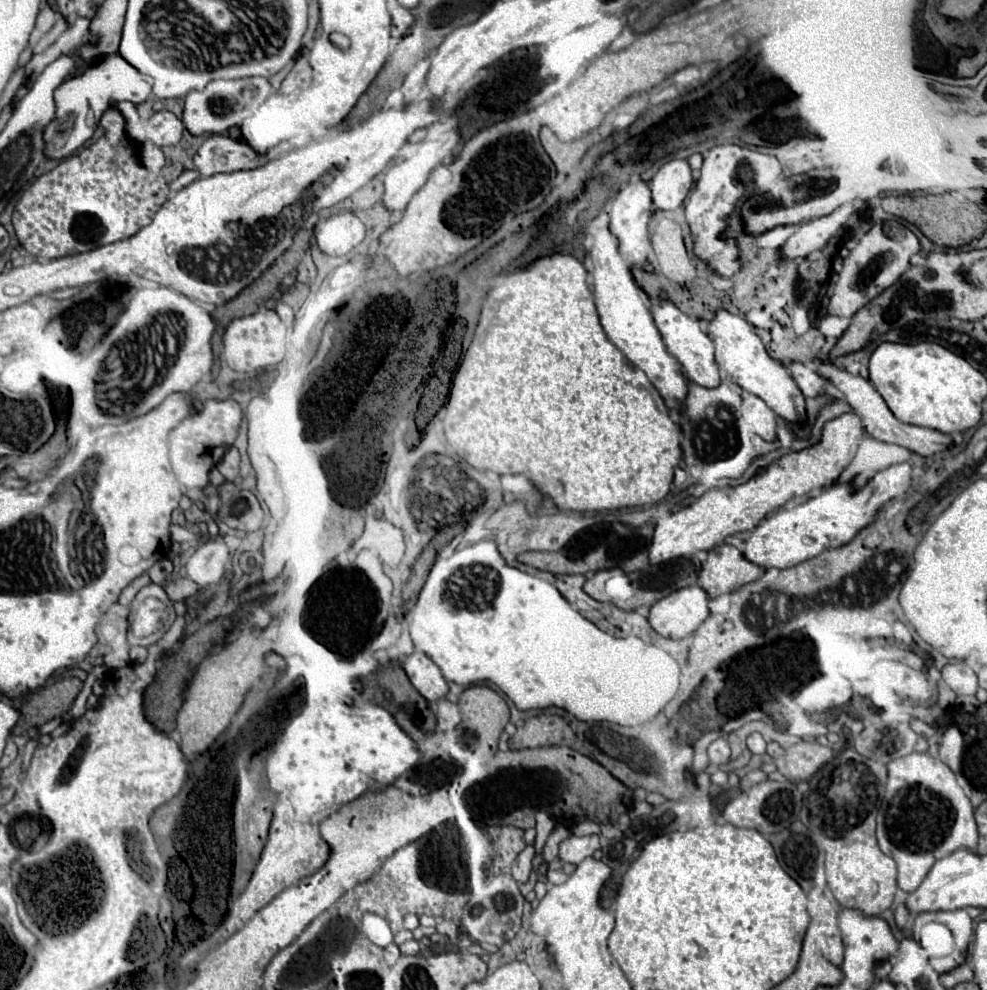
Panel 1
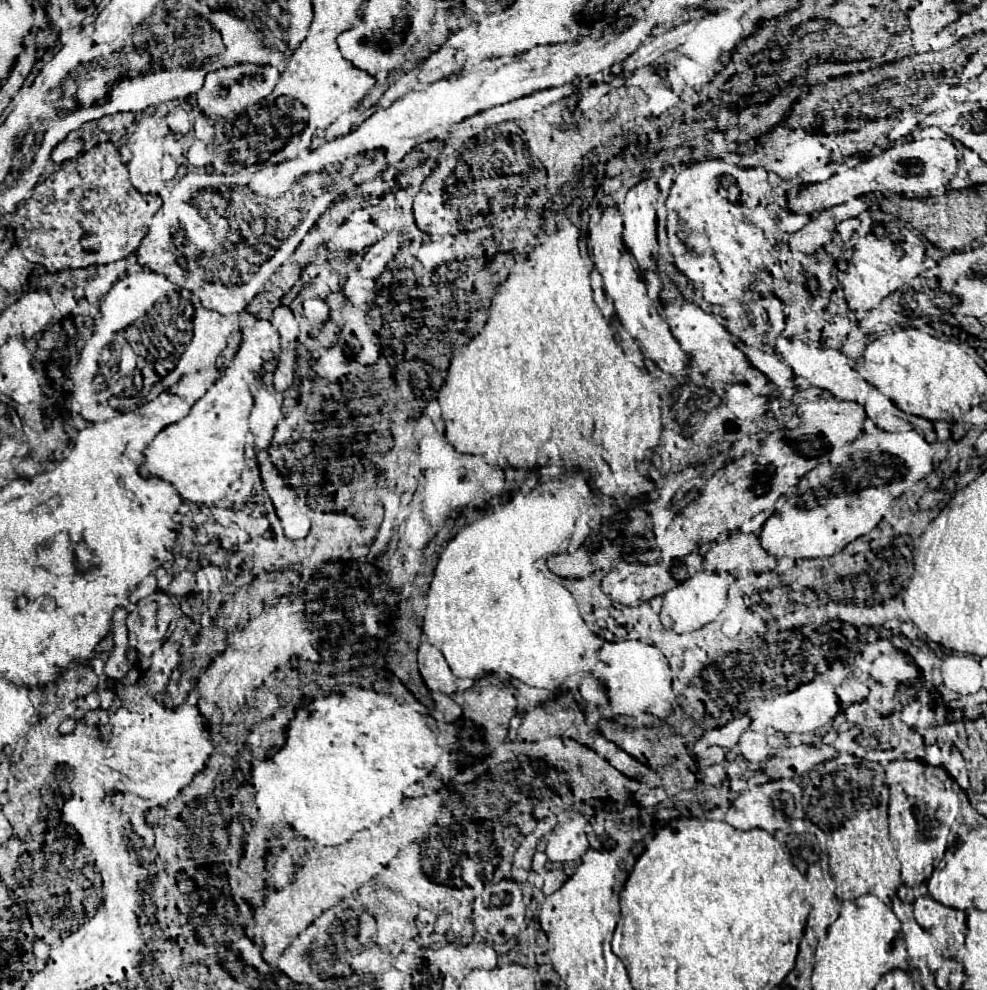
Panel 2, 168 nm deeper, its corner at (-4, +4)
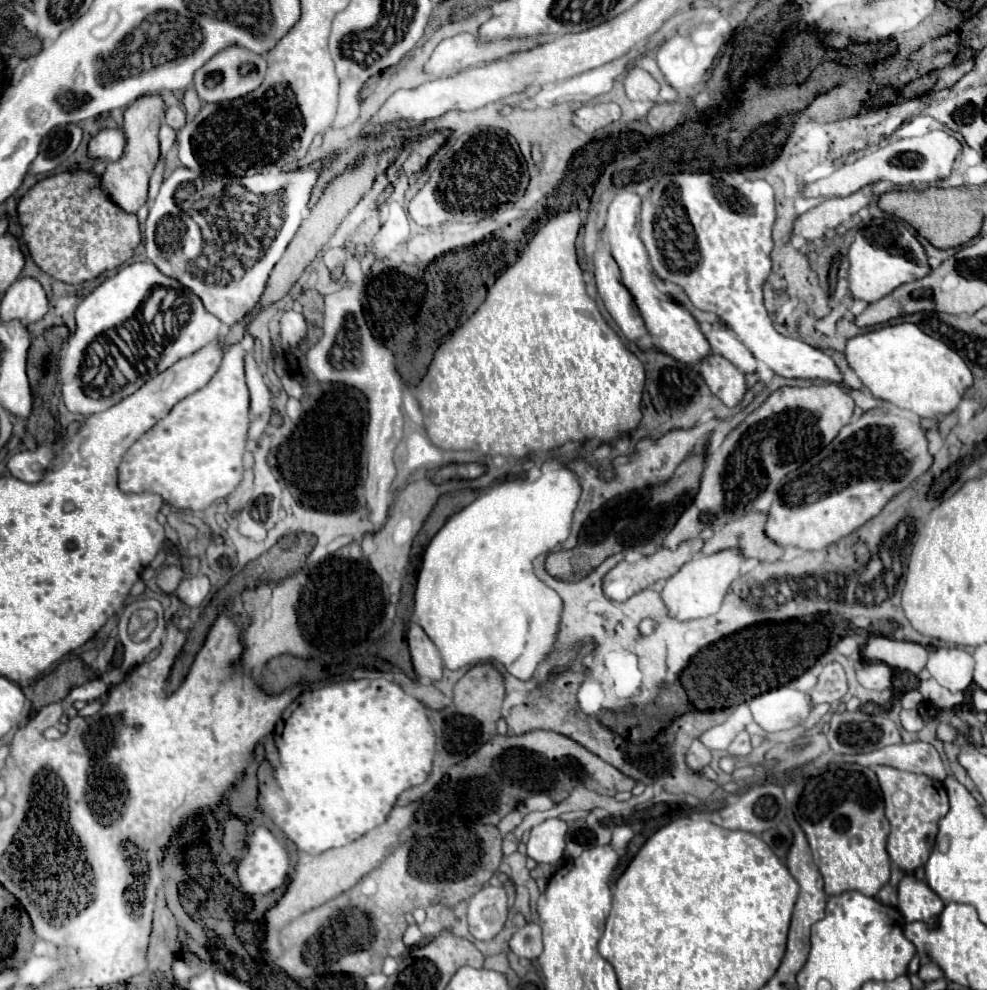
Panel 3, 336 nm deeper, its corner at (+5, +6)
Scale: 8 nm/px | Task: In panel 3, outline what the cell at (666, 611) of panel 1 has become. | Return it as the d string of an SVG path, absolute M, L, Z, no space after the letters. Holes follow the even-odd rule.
M727 549L723 553L715 555L697 555L693 561L685 563L663 587L661 599L669 611L669 617L677 621L691 621L699 617L709 617L719 611L721 601L731 585L731 581L737 577L737 571L745 559L741 557L739 549Z

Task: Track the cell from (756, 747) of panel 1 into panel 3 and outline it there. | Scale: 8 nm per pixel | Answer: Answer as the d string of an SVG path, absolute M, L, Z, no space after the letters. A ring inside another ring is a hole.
M741 731L727 749L727 753L733 757L747 757L751 751L753 751L753 745L751 745L751 737L747 731Z

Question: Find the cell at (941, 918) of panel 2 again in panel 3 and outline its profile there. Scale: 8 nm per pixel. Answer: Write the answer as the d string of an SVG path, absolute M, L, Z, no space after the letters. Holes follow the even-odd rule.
M905 875L899 883L899 911L905 921L923 921L929 927L939 925L939 915L943 911L943 901L913 875Z

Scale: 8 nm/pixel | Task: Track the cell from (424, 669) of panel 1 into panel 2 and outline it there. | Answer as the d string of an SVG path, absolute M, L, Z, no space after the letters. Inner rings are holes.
M422 639L418 645L418 667L430 689L442 693L456 691L456 677L450 671L450 665L446 663L442 651L426 639Z

